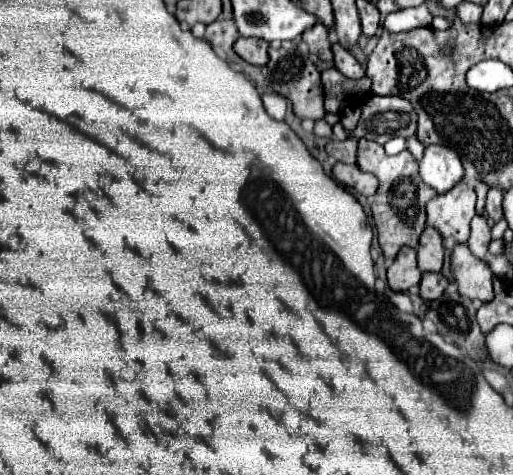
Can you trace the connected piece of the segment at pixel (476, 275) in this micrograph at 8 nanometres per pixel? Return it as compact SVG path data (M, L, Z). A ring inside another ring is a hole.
M456 244L452 250L452 274L458 282L458 292L470 300L478 298L490 302L494 298L492 290L492 270L486 260L476 258L468 244Z

